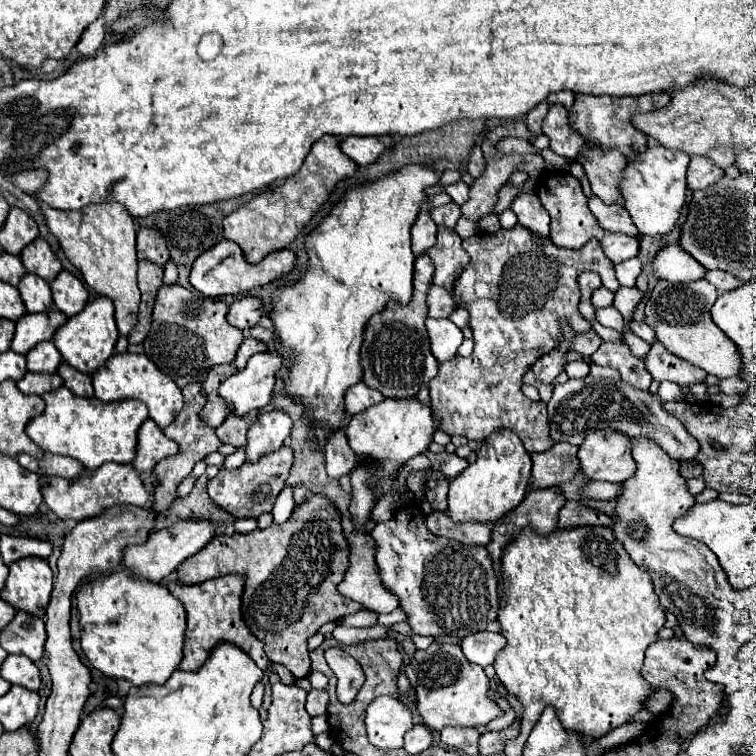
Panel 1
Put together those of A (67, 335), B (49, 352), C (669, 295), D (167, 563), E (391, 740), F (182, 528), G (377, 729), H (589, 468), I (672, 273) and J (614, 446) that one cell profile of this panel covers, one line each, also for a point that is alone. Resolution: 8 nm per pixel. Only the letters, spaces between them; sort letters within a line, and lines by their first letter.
A
B
C
D F
E G
H J
I

